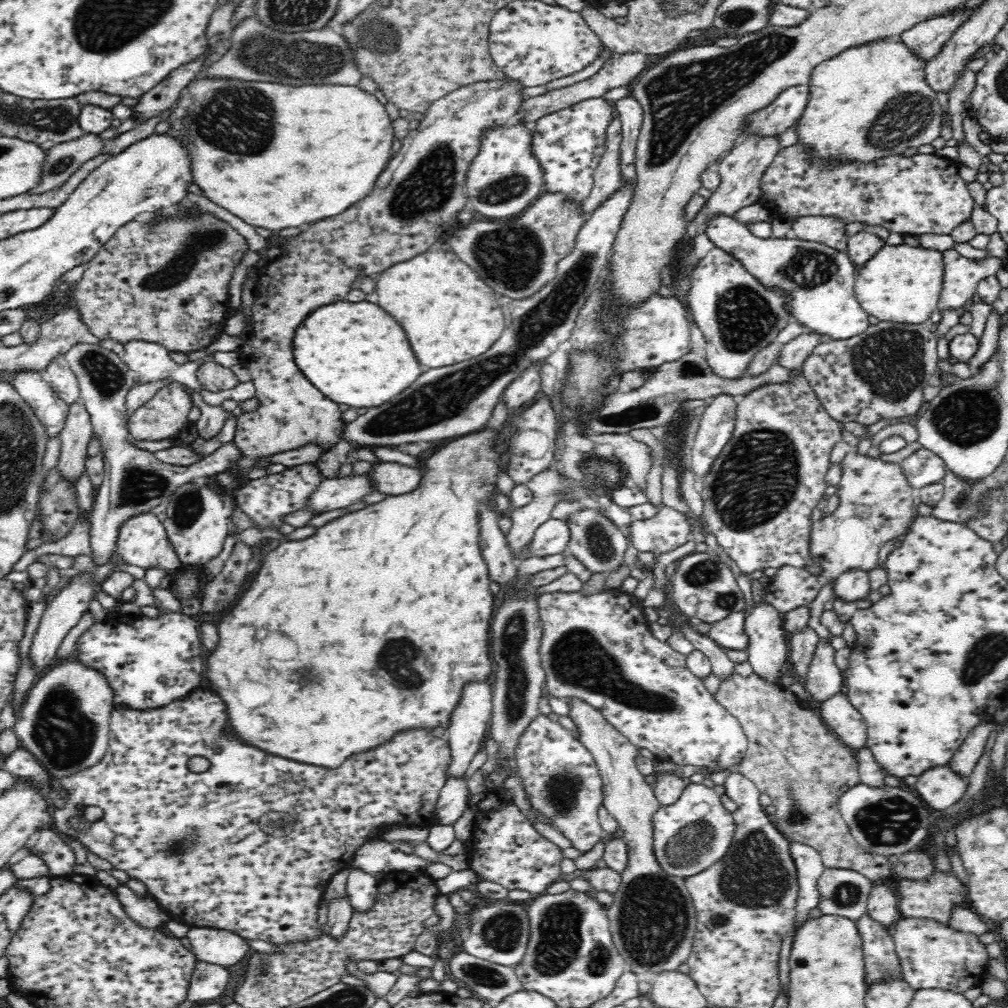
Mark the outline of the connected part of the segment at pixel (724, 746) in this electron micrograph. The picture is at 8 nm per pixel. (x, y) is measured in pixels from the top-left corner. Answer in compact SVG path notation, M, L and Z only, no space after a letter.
M604 590L590 596L584 596L580 591L566 593L552 592L542 595L537 600L539 604L539 618L543 625L539 655L542 659L542 667L546 671L545 690L547 696L563 699L569 698L570 696L577 696L585 700L594 706L594 708L597 708L604 715L604 718L610 724L613 724L620 733L624 734L626 738L629 738L634 746L638 746L646 754L660 761L674 762L674 764L679 764L680 766L698 766L701 769L700 773L706 776L710 773L717 773L730 768L736 769L740 762L743 761L745 752L747 751L748 739L744 734L743 727L739 723L739 720L732 716L717 701L715 696L710 694L706 687L704 687L703 680L689 672L686 665L687 655L676 652L667 642L658 640L652 634L650 624L646 620L646 615L644 615L645 606L642 605L642 601L642 599L637 598L635 595L628 595L622 593L622 591L618 592L618 590L614 590L614 592L606 592Z

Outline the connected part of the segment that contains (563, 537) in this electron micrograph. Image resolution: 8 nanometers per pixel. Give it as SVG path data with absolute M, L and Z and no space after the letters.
M550 518L536 530L534 539L527 546L523 558L565 553L568 551L570 539L572 539L572 531L570 531L568 520Z

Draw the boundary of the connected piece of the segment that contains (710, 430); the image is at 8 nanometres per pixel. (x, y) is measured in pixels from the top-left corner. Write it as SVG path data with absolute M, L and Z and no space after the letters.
M728 394L717 395L702 414L689 465L698 476L705 476L711 470L714 460L732 438L736 430L738 400Z

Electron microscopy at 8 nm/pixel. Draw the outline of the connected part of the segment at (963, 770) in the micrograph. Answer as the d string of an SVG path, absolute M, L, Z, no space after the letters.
M996 722L980 723L978 726L975 726L962 743L962 746L959 746L959 749L949 760L948 765L950 768L958 773L960 777L968 779L984 752L984 746L986 746L990 732L997 727L998 723Z

